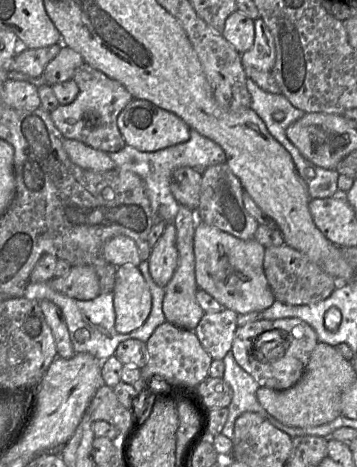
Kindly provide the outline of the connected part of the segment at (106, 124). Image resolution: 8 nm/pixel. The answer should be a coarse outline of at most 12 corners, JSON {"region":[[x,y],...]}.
{"region":[[83,63],[76,99],[50,116],[64,138],[106,153],[127,144],[117,118],[134,99]]}

